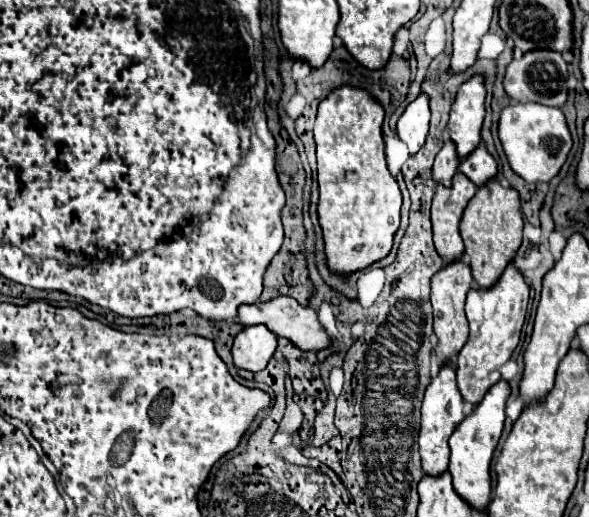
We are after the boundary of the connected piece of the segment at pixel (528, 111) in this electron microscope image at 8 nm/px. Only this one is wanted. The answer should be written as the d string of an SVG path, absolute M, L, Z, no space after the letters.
M512 103L500 115L498 135L510 167L528 183L548 183L558 175L572 149L572 137L566 125L566 117L556 107L540 103Z

